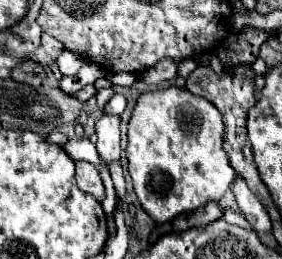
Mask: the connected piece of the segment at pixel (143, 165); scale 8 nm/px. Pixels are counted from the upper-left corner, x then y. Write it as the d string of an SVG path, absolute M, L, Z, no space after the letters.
M168 87L154 93L146 93L138 99L132 119L128 123L128 173L132 177L134 191L142 209L156 223L172 221L180 213L190 213L210 201L220 201L220 197L226 193L226 189L236 177L236 171L232 169L228 155L222 147L222 137L224 123L220 111L210 101L204 101L202 97L196 97L186 89Z

